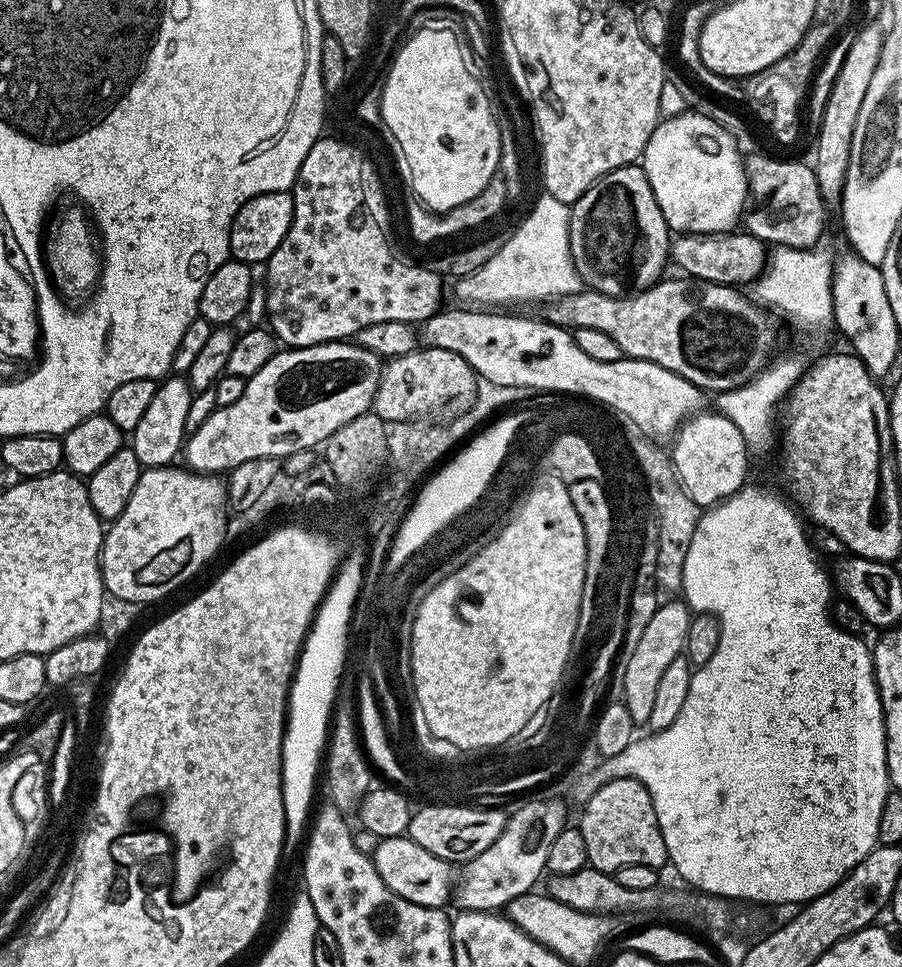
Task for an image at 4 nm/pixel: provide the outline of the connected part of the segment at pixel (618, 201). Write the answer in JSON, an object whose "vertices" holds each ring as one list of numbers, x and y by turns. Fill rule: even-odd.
{"vertices":[[639,163,627,164,614,170,592,185,572,205,568,213,570,226,570,254,581,281,591,291,607,296,627,296,644,292,665,275,664,267,670,264,670,229,662,218,662,210,650,190,650,182,644,177]]}

